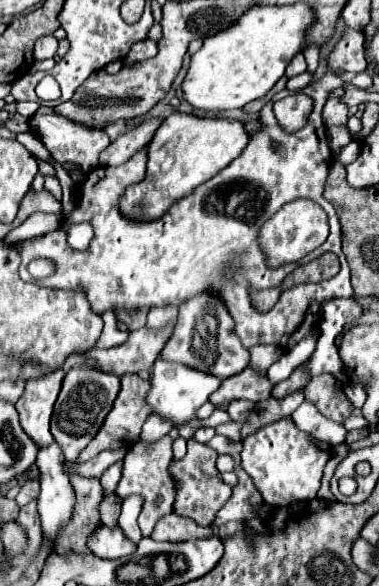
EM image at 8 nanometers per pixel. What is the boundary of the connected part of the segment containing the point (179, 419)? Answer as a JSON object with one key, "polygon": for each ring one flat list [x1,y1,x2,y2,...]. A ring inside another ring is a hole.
{"polygon":[[165,359,155,361,151,375,153,377,151,377,151,391,147,395,147,403,153,407,153,413,171,419,175,425,189,421,195,415,195,411,209,401,211,393,215,393,215,389,219,389,219,385,223,383,223,379,213,377,211,373,203,373,183,363,173,363]]}

